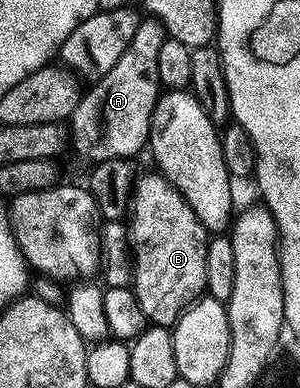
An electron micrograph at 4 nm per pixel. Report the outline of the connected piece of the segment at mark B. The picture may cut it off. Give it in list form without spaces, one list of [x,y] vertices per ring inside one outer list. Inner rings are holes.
[[[151,171],[147,177],[141,176],[133,188],[132,197],[134,197],[134,222],[128,225],[130,244],[132,246],[132,256],[134,258],[134,283],[133,290],[136,299],[139,301],[140,309],[146,316],[150,325],[161,325],[163,327],[173,327],[182,317],[185,309],[189,309],[199,297],[206,293],[206,276],[208,275],[208,234],[206,228],[196,219],[196,211],[182,197],[182,192],[177,189],[169,179],[163,177],[157,171]]]

